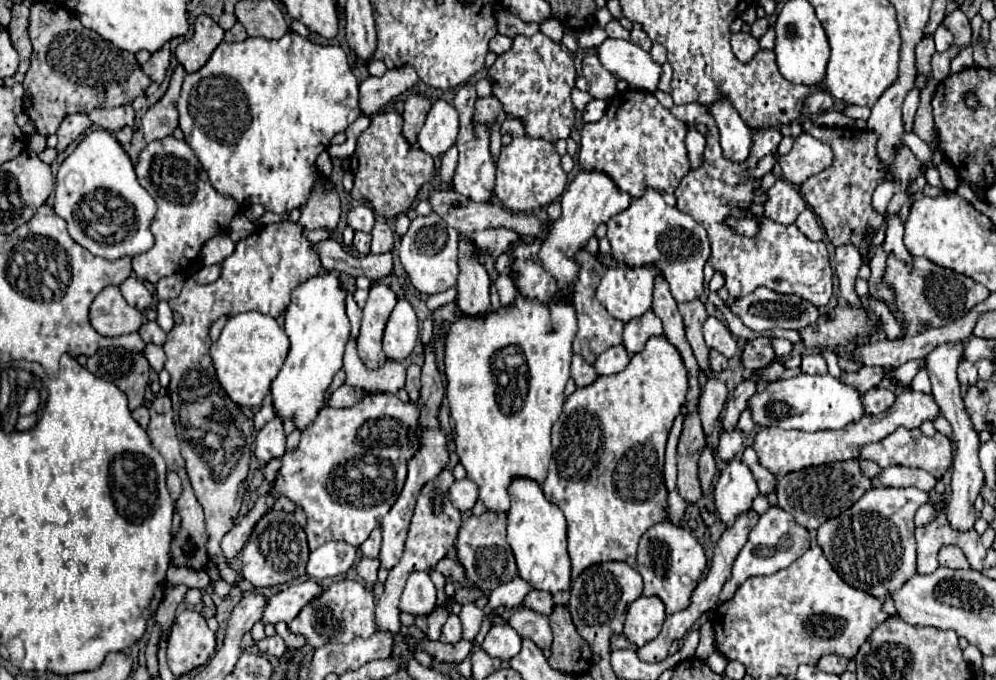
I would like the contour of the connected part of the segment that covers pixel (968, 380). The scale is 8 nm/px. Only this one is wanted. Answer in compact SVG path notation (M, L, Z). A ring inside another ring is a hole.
M962 360L962 362L960 362L960 366L958 366L958 380L960 380L962 384L968 384L968 386L976 384L978 372L976 372L976 368L974 368L974 364L972 364L970 360Z

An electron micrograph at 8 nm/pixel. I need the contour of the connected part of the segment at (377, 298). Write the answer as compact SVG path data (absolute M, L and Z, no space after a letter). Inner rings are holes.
M376 282L370 288L370 298L364 306L364 318L358 336L358 356L368 370L376 370L388 360L382 350L382 336L394 306L396 294L390 290L390 286Z

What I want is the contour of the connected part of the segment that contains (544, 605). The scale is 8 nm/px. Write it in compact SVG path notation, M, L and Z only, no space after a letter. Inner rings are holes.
M532 590L526 594L522 606L530 608L530 610L536 610L540 614L546 614L550 616L554 612L554 602L552 602L552 596L548 592L540 592L540 590Z

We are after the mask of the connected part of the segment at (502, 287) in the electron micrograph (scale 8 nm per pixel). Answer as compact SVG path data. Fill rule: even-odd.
M500 274L498 276L496 288L498 288L498 294L500 294L502 306L514 306L516 304L516 288L512 286L508 274Z

